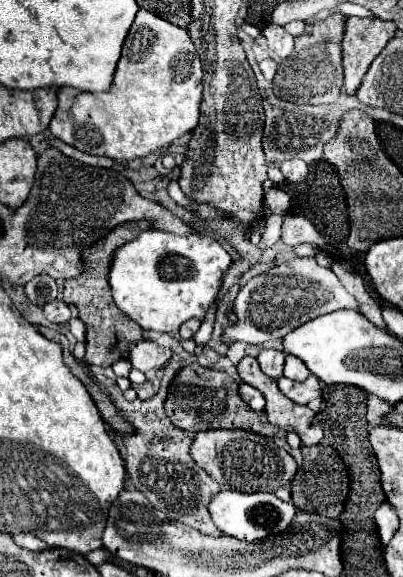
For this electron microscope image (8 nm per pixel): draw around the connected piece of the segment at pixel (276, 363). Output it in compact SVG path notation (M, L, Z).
M263 349L257 356L257 361L267 377L279 379L283 376L285 355L275 349Z

